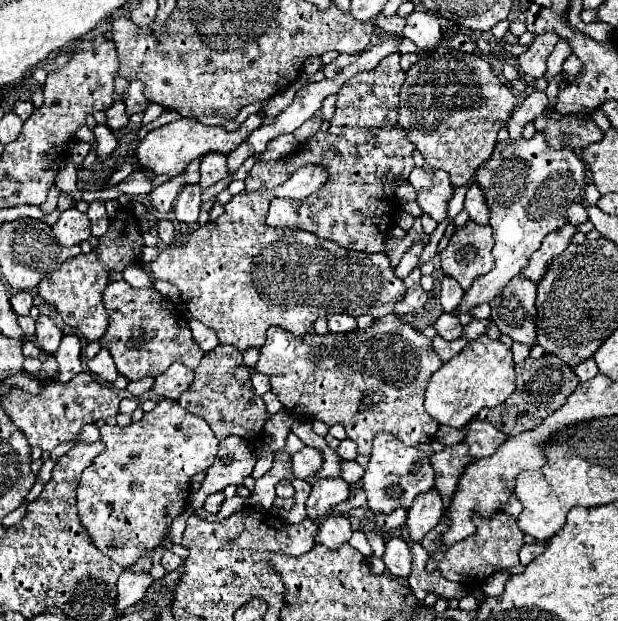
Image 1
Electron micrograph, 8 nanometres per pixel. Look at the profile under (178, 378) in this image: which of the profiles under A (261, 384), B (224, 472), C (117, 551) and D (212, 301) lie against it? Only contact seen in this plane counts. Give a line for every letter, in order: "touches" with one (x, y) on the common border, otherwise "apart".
A: apart
B: apart
C: touches (168, 398)
D: apart

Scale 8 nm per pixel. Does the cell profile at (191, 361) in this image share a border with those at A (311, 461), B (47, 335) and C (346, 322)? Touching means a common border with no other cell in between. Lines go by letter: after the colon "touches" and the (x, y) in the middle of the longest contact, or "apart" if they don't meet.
A: apart
B: apart
C: apart

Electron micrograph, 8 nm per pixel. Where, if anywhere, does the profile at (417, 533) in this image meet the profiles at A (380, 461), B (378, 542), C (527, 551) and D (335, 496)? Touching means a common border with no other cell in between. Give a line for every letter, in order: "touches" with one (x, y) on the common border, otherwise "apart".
A: touches (418, 495)
B: apart
C: apart
D: apart

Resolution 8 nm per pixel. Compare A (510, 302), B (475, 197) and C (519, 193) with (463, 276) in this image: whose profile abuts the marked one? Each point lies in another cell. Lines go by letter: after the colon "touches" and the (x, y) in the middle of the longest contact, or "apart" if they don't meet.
A: apart
B: touches (477, 222)
C: touches (492, 256)

